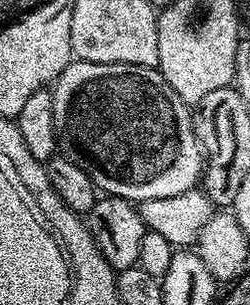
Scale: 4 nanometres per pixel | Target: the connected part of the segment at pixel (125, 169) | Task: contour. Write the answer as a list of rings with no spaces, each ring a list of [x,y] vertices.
[[[104,61],[69,62],[51,86],[54,135],[60,156],[71,159],[93,180],[102,194],[140,203],[147,199],[167,199],[179,191],[194,188],[203,172],[201,145],[193,130],[193,113],[163,79],[160,69]]]

